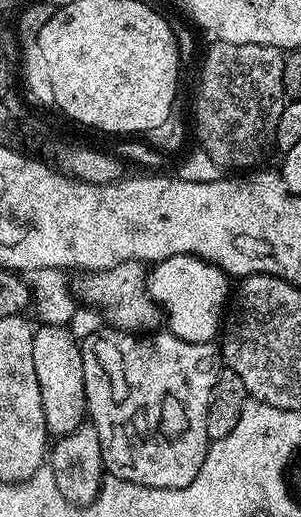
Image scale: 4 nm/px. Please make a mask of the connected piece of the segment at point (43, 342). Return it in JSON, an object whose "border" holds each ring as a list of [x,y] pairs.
{"border":[[[45,323],[34,332],[34,371],[38,374],[38,391],[42,391],[42,411],[46,414],[49,434],[64,437],[85,424],[88,412],[86,379],[82,375],[82,351],[67,325]]]}

